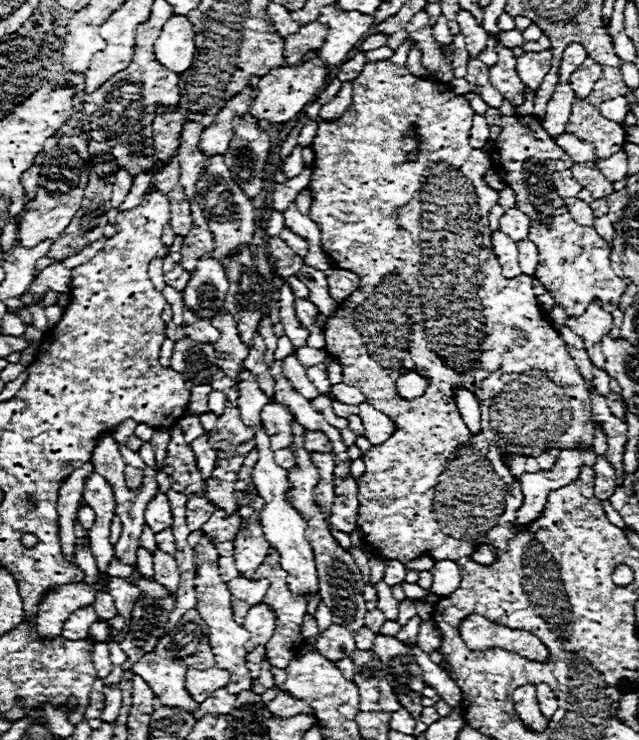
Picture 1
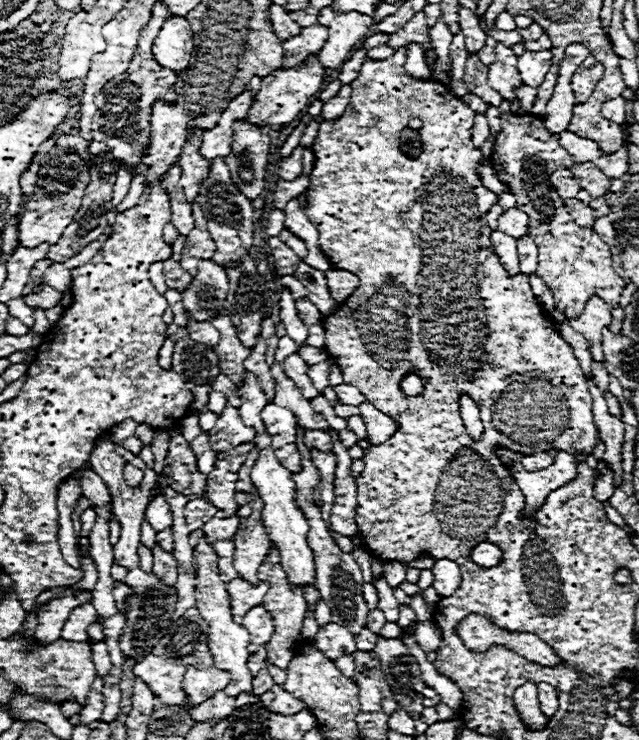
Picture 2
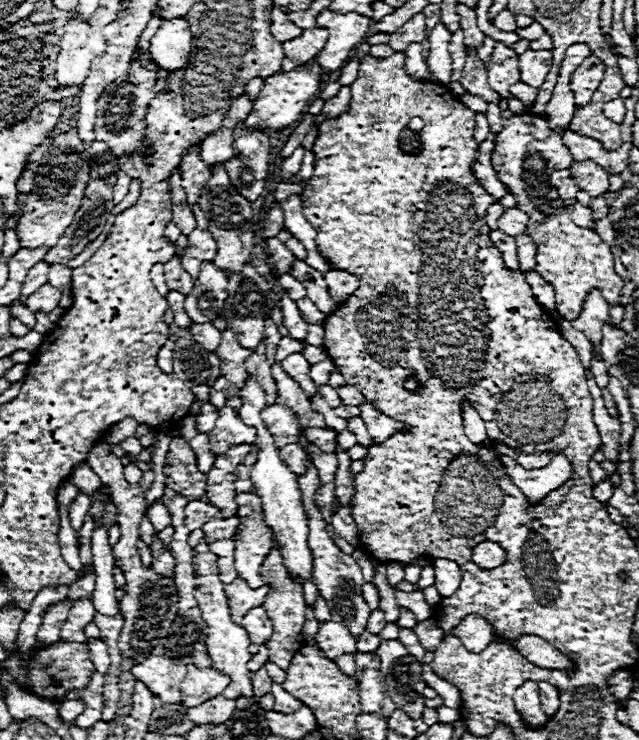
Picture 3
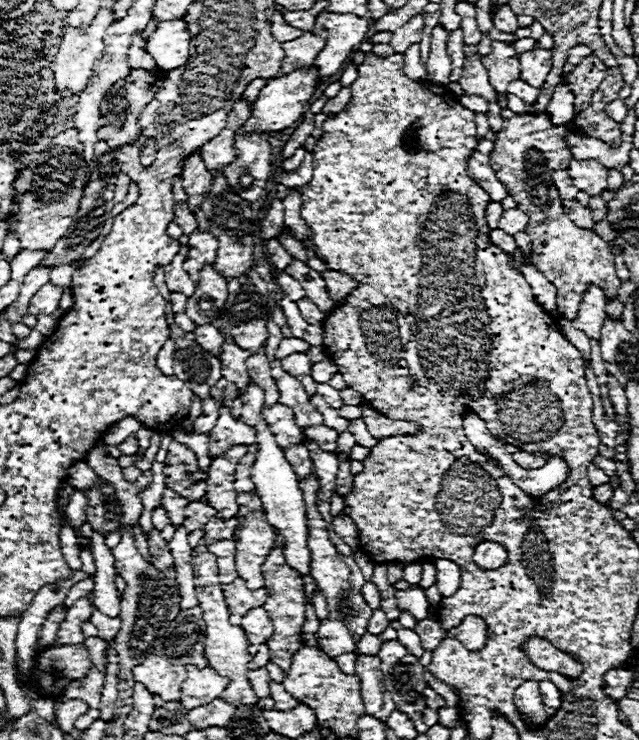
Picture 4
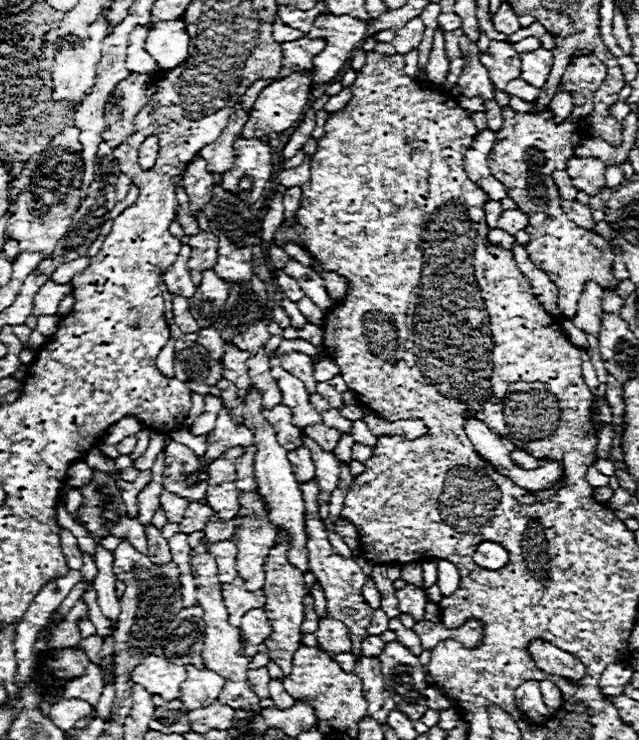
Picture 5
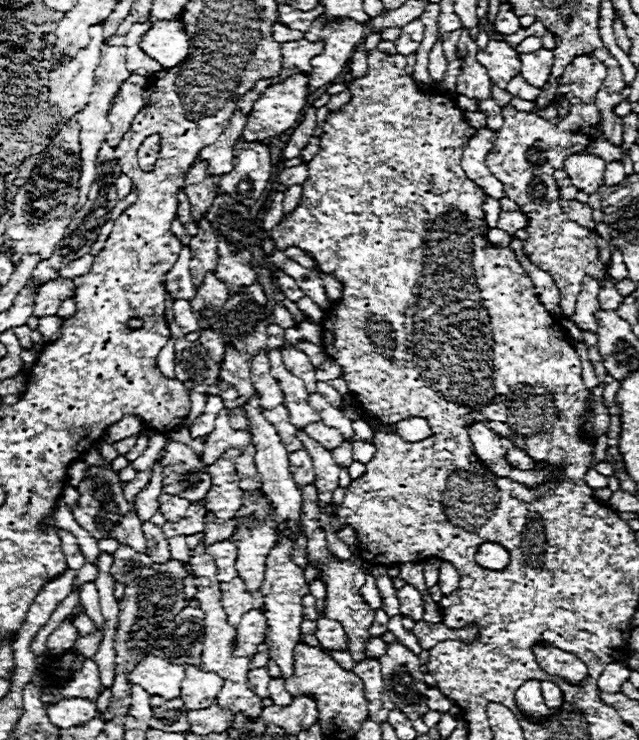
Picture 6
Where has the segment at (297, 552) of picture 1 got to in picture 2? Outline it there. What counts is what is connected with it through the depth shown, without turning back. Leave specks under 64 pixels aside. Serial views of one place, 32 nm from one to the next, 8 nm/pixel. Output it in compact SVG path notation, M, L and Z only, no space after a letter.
M266 446L259 452L256 464L252 466L252 484L256 488L256 494L264 500L264 510L262 510L262 522L268 532L270 542L274 548L280 552L282 558L282 568L288 572L288 580L294 588L306 588L306 586L316 586L316 568L314 568L314 554L312 548L306 542L306 532L308 532L308 522L300 508L294 504L294 482L290 470L286 470L278 460L276 460L275 450Z

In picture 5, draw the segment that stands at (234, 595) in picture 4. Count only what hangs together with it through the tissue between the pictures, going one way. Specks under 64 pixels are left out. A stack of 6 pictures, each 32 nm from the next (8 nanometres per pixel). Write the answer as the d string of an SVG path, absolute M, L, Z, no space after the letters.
M236 578L230 584L222 584L222 588L224 588L224 604L228 608L228 620L230 624L236 624L236 626L240 626L240 620L248 610L260 608L266 602L264 592L246 590L242 578Z

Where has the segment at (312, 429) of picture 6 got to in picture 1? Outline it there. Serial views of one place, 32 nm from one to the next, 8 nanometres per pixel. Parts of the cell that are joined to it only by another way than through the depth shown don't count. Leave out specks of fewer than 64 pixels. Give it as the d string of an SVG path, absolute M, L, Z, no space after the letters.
M306 430L304 448L308 452L332 452L332 444L322 432L310 432L310 430Z

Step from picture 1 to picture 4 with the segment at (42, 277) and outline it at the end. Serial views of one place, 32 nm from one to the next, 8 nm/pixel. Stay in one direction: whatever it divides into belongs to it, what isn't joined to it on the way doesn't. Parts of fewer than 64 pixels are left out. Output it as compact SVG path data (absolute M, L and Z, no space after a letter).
M60 264L60 266L54 266L50 270L50 282L60 286L60 288L70 288L70 282L72 282L72 272L76 270L76 266L70 266L70 264Z

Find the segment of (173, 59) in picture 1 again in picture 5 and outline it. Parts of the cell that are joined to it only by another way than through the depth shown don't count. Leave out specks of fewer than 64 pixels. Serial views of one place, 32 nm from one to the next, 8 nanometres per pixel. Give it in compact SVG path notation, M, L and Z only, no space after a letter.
M164 20L154 24L146 38L146 52L162 70L172 70L186 62L190 36L182 20Z

